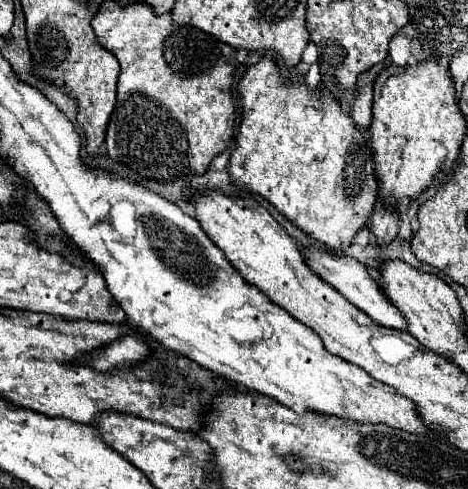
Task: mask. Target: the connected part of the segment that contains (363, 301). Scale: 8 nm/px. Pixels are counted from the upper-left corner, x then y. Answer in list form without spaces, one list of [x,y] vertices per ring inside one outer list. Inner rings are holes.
[[[303,249],[303,257],[317,275],[321,275],[329,285],[333,285],[349,303],[353,303],[357,309],[365,311],[377,325],[407,331],[407,319],[401,317],[401,311],[389,301],[389,297],[381,289],[379,281],[367,271],[367,267],[363,263],[359,263],[351,257],[343,257],[343,255],[335,255],[335,253],[321,253],[315,249]]]

